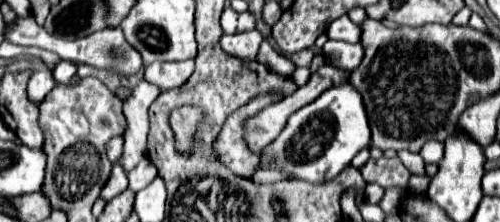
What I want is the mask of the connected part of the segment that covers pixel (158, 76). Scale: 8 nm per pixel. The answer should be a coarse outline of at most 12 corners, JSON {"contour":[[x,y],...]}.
{"contour":[[195,61],[153,63],[145,79],[163,91],[181,87]]}

